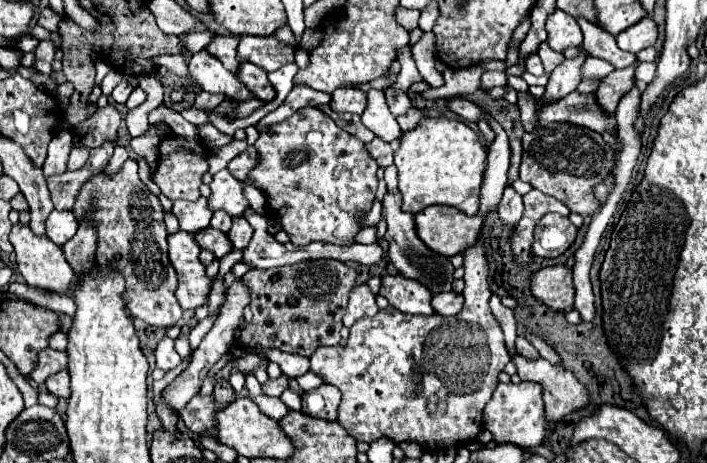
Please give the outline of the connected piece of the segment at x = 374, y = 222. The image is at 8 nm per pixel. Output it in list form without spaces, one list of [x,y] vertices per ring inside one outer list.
[[[374,202],[374,206],[370,208],[370,212],[358,216],[358,220],[362,222],[360,228],[366,228],[366,226],[378,226],[378,222],[382,220],[382,216],[380,216],[380,202]]]

